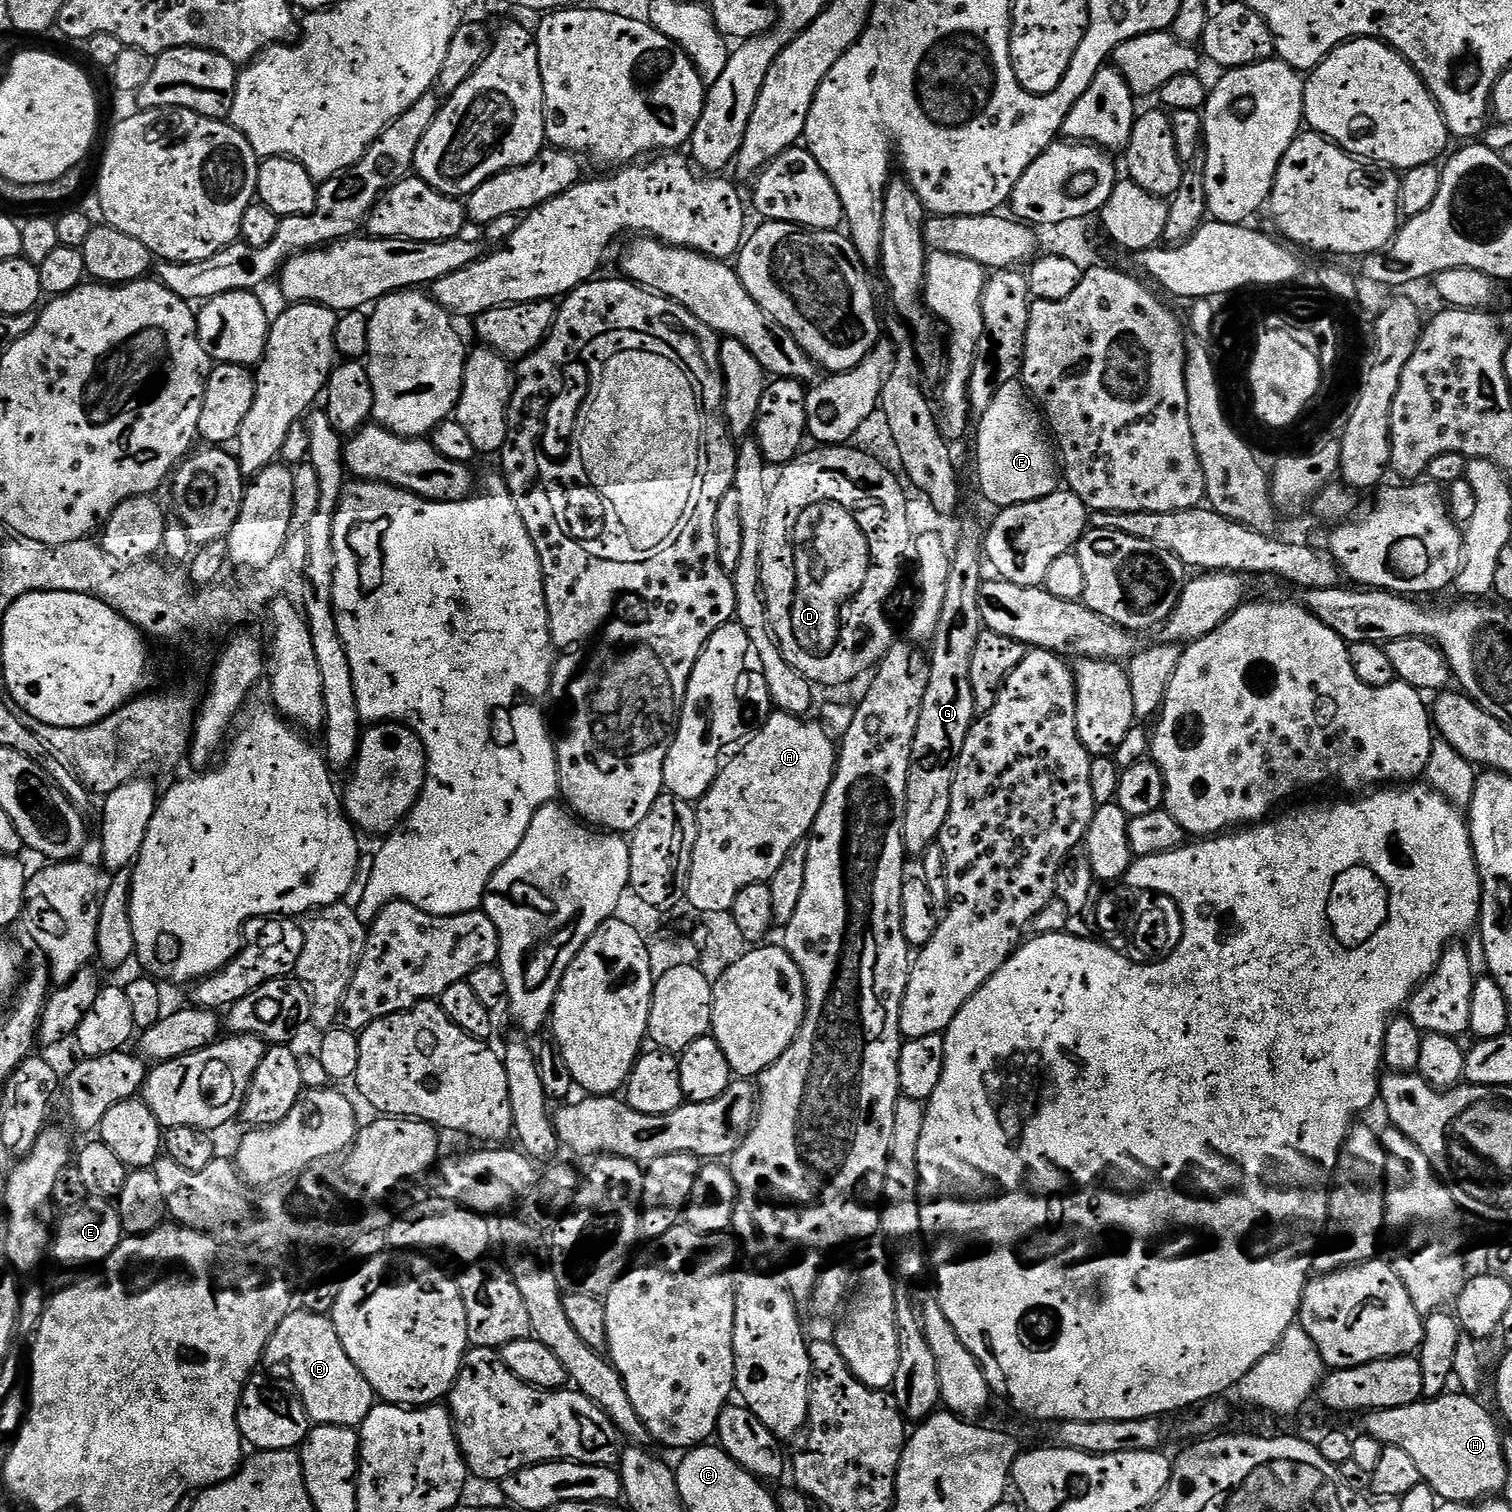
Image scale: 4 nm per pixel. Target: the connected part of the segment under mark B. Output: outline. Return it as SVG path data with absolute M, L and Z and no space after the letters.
M293 1310L274 1330L263 1359L272 1364L281 1364L288 1371L287 1379L308 1411L313 1425L329 1424L343 1428L356 1428L363 1424L370 1410L378 1402L376 1391L362 1378L358 1366L350 1362L350 1354L342 1350L338 1342L338 1330L334 1330L328 1316L313 1312Z

